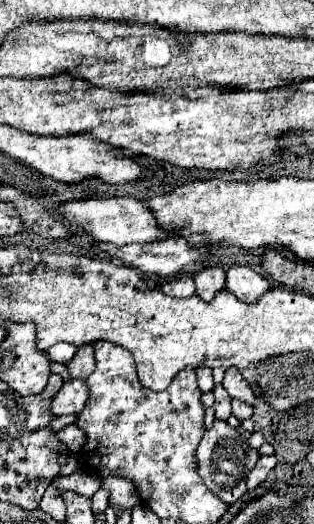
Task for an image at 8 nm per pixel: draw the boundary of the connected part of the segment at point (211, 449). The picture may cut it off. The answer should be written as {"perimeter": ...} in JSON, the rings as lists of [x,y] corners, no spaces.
{"perimeter":[[[215,420],[213,426],[203,434],[203,440],[199,442],[197,448],[199,474],[203,482],[209,488],[213,488],[223,502],[237,502],[247,492],[245,478],[249,470],[253,470],[257,460],[259,460],[259,450],[251,448],[247,440],[243,440],[241,434],[235,428],[231,428],[225,420]]]}

